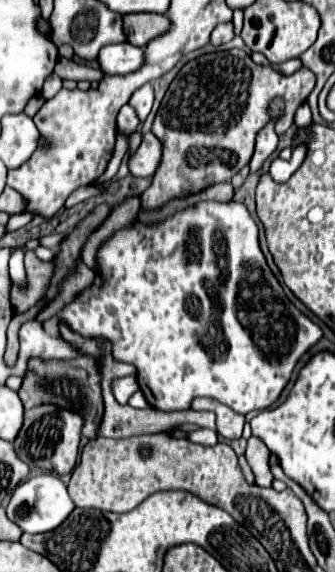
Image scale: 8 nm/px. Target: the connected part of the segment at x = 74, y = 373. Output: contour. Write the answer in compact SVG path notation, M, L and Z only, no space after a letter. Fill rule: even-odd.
M92 355L74 359L74 361L66 361L66 363L64 361L32 359L18 395L24 403L24 409L30 409L30 407L42 405L42 403L54 403L58 407L66 407L66 409L82 413L86 419L84 429L82 429L84 437L96 439L98 427L100 427L102 415L104 415L104 399L102 399L100 383L102 383L100 365L98 365L98 359L94 359Z

